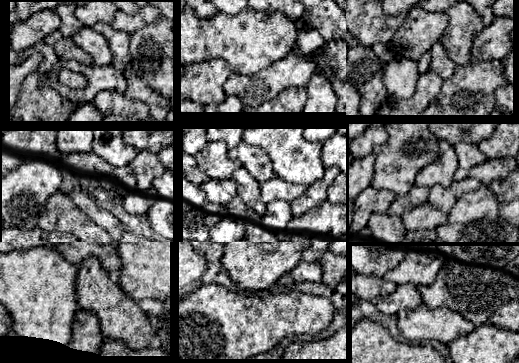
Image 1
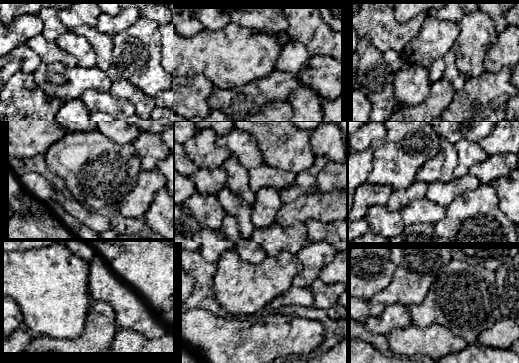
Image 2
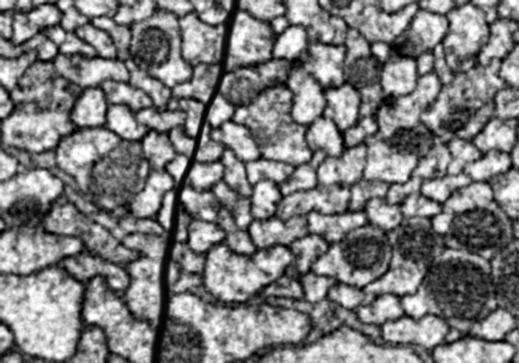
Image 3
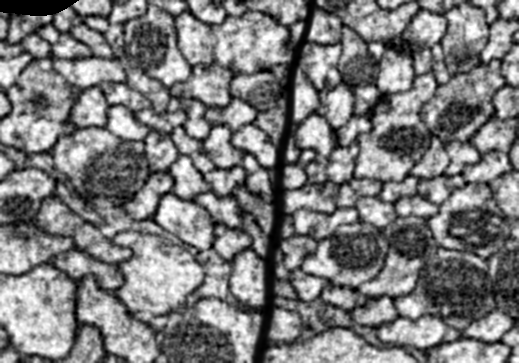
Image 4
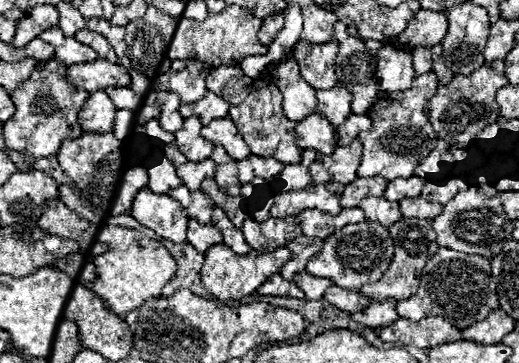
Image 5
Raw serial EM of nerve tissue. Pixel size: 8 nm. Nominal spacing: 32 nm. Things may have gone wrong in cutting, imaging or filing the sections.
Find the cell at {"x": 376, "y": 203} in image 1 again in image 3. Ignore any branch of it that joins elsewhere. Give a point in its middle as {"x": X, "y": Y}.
{"x": 366, "y": 189}

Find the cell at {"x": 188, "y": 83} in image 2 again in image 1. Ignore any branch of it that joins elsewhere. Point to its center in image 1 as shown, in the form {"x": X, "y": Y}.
{"x": 203, "y": 82}

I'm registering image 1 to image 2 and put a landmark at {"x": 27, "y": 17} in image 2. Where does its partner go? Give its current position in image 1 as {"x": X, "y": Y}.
{"x": 44, "y": 13}

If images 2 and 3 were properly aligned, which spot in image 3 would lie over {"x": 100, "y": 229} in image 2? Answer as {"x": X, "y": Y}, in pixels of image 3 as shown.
{"x": 114, "y": 227}

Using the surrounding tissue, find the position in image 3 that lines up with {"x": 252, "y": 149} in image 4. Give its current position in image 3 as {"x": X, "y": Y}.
{"x": 230, "y": 145}

